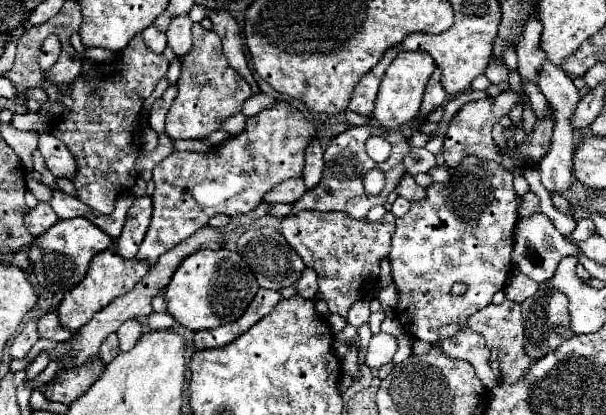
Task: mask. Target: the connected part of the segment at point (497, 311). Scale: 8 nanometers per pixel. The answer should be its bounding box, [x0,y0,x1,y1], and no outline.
[468,300,530,384]

